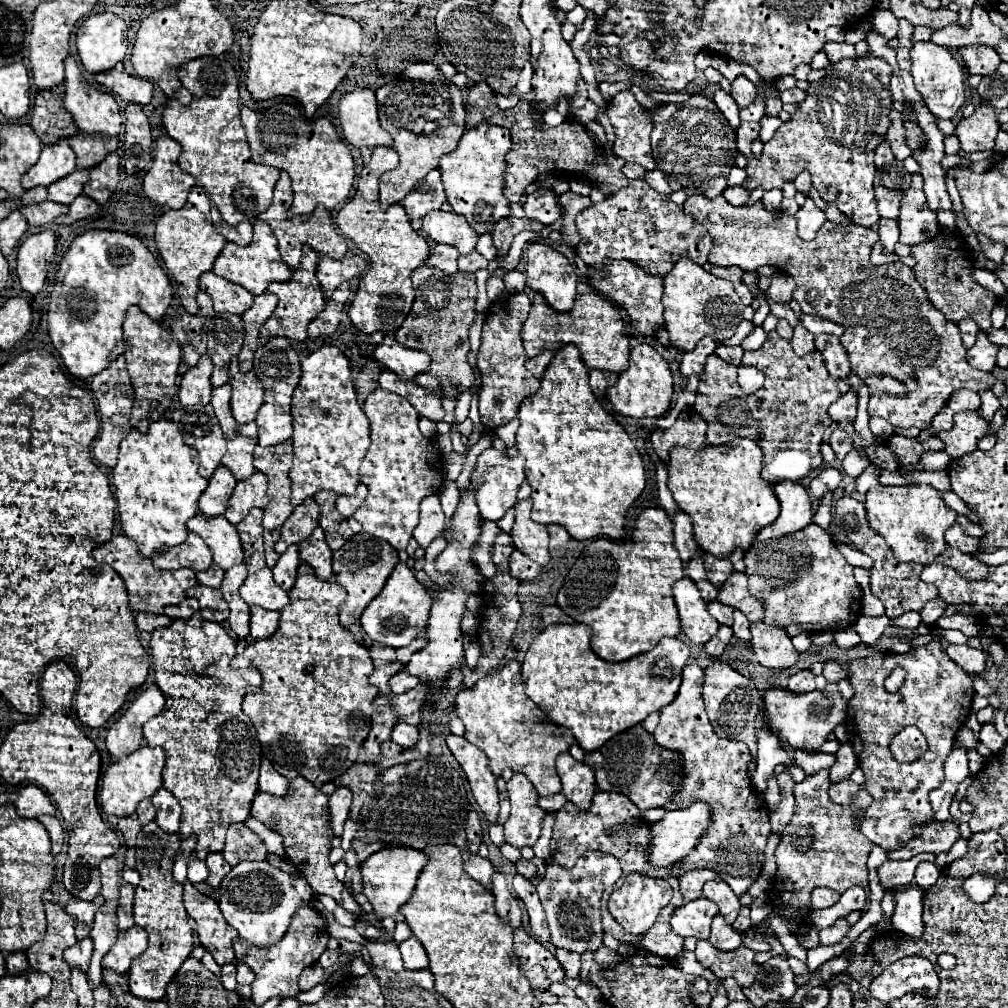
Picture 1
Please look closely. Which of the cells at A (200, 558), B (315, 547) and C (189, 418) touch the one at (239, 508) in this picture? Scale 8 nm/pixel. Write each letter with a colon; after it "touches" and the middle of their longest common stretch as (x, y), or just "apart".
A: apart
B: apart
C: apart

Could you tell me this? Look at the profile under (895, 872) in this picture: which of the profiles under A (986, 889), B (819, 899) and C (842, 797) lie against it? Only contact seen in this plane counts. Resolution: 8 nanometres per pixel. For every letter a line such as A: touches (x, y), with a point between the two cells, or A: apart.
A: apart
B: apart
C: apart

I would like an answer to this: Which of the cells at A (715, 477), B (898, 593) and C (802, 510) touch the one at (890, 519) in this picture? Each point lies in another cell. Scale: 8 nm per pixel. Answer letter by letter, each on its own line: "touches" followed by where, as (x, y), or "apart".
A: apart
B: touches (886, 541)
C: apart

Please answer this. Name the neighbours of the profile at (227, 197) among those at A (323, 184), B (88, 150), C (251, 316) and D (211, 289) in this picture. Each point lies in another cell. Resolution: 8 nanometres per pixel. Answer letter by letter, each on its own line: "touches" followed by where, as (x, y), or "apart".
A: touches (250, 151)
B: apart
C: apart
D: apart

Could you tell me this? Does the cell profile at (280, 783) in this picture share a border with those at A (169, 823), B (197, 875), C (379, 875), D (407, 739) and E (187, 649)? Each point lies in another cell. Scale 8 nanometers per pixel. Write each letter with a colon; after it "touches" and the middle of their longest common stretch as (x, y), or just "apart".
A: apart
B: apart
C: apart
D: apart
E: touches (258, 775)

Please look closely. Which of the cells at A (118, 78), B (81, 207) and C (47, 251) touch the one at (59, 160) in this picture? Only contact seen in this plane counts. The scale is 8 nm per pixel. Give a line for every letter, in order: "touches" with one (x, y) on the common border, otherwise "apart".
A: apart
B: apart
C: apart

